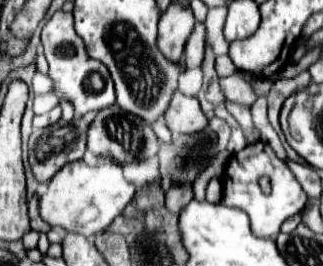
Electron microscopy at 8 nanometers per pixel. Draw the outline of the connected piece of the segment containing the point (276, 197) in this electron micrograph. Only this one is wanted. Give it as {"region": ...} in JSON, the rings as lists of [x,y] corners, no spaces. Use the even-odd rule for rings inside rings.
{"region":[[[255,142],[255,144],[245,146],[241,152],[233,154],[227,160],[225,168],[227,170],[223,174],[223,204],[245,210],[251,218],[251,232],[255,236],[275,238],[279,234],[281,224],[289,216],[295,216],[295,214],[303,212],[305,202],[307,202],[307,194],[303,192],[301,184],[297,182],[297,178],[289,170],[289,166],[275,156],[275,152],[271,150],[269,144]],[[261,176],[269,178],[271,194],[263,194],[263,190],[259,186]]]}

